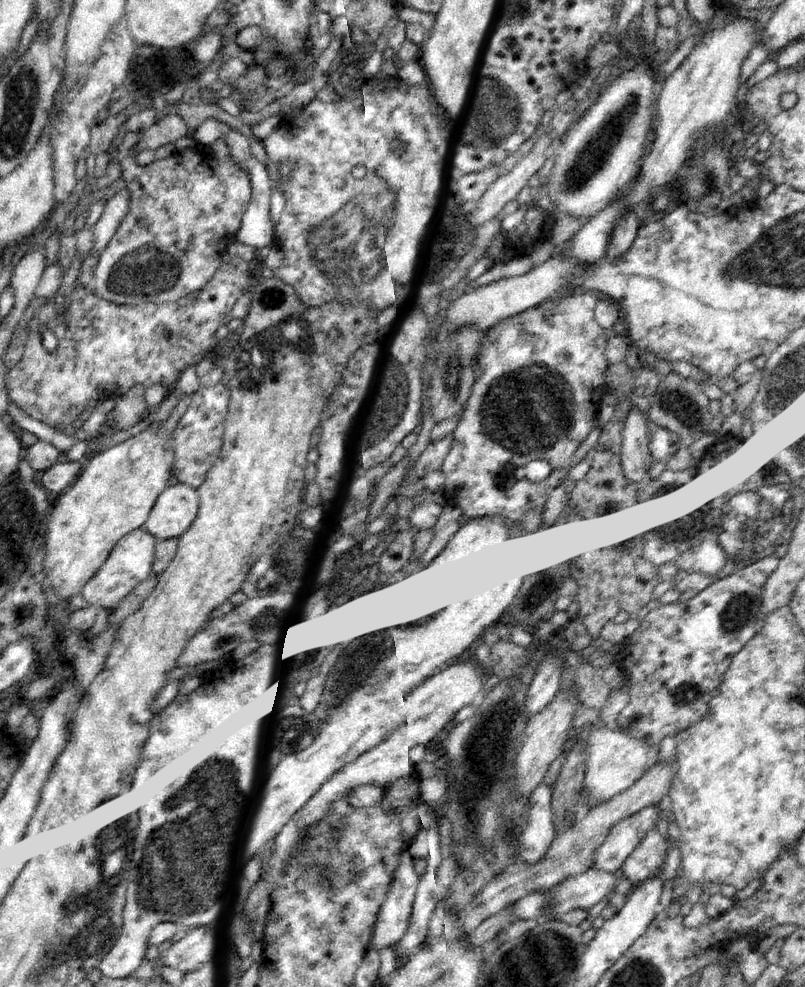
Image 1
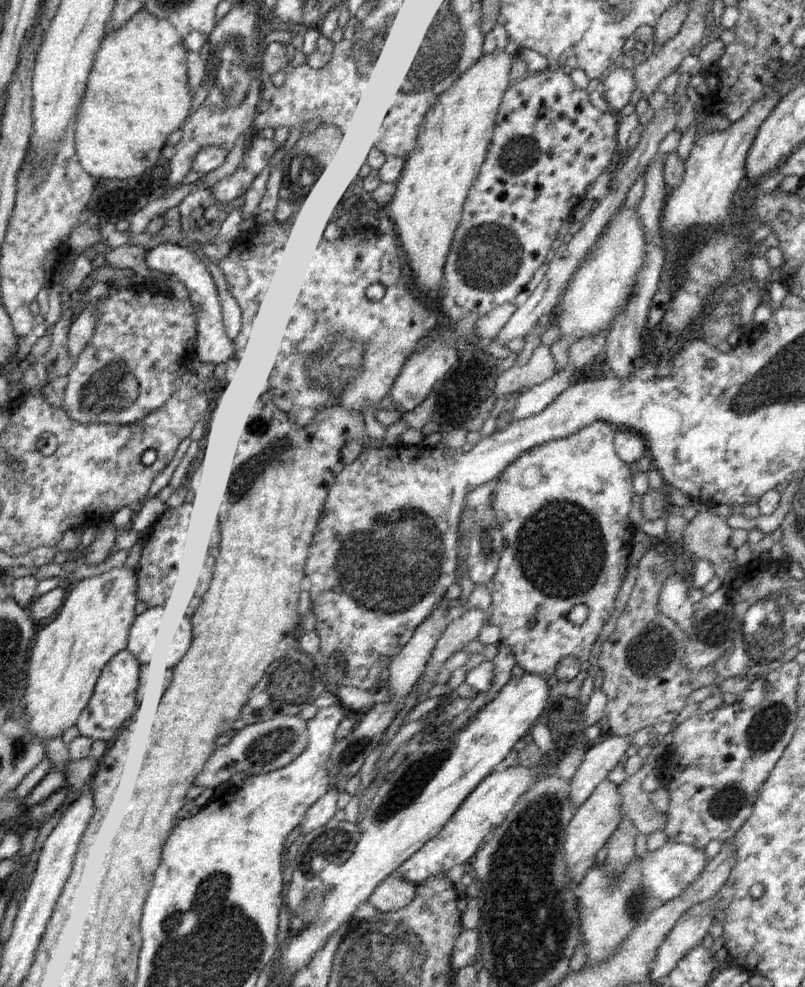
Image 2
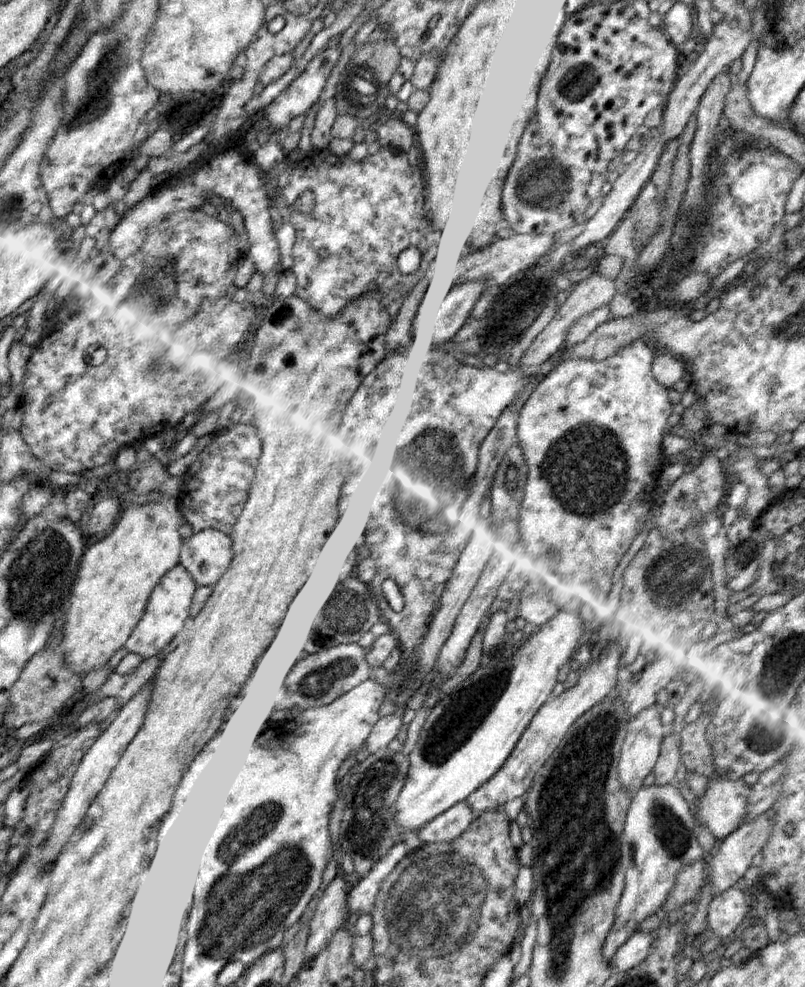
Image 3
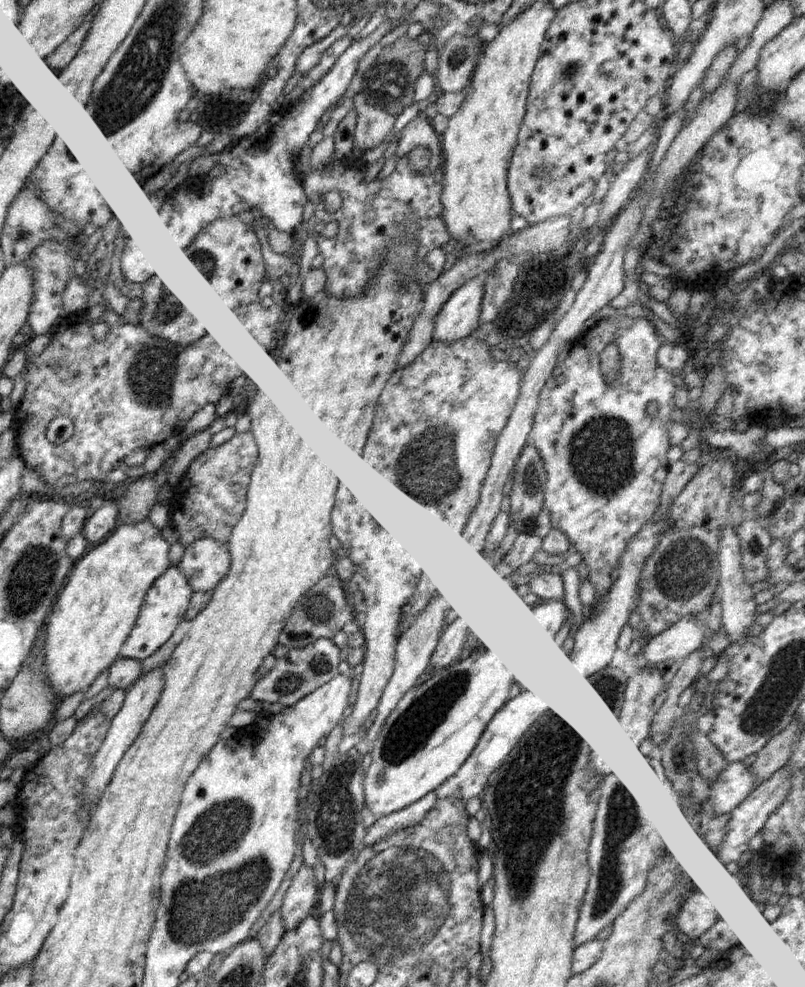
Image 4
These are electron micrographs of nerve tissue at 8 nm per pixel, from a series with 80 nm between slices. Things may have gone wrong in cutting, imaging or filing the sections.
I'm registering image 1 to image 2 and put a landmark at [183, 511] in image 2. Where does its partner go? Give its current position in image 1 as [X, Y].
[215, 391]

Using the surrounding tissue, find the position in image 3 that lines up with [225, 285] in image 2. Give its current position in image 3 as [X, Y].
[281, 202]

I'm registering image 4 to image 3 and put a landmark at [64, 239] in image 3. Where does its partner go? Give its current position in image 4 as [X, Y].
[80, 262]

